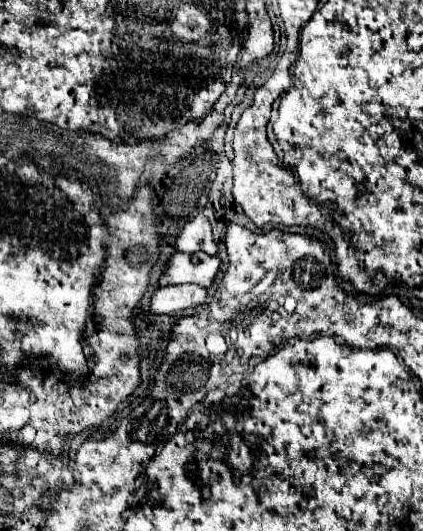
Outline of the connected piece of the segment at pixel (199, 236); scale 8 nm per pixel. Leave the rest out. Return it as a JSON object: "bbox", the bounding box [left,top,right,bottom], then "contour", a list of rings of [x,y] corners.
{"bbox":[174,213,218,255],"contour":[[[198,213],[194,219],[190,219],[184,229],[180,231],[176,243],[174,243],[176,251],[182,253],[198,253],[204,251],[208,255],[216,255],[218,245],[212,237],[212,227],[210,221],[206,219],[206,215]]]}

